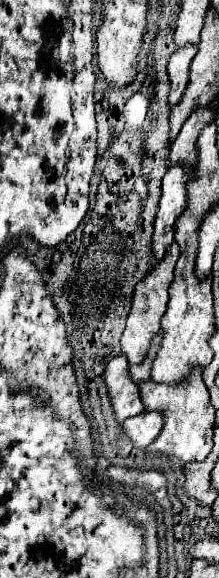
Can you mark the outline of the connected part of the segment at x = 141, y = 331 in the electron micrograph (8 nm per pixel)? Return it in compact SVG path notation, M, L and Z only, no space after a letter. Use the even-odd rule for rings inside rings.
M173 242L167 250L163 260L149 270L149 274L143 278L143 282L137 284L135 288L135 296L133 296L133 308L131 314L127 318L127 328L121 336L121 350L123 354L129 358L131 364L139 364L143 362L143 358L147 356L147 350L151 346L153 336L159 332L159 322L167 310L167 302L169 302L169 286L173 282L173 272L175 272L175 264L179 260L179 248L177 242Z

